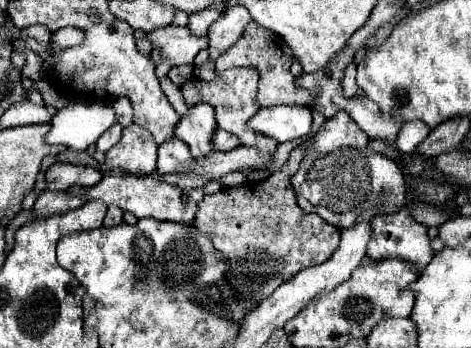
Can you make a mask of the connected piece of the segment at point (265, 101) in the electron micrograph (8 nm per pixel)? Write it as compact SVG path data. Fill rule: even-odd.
M253 20L243 30L243 36L215 60L217 70L227 70L233 66L257 68L257 72L259 72L257 104L259 106L271 108L271 106L279 106L279 104L297 104L297 106L309 106L311 104L311 94L295 84L295 78L289 70L291 68L291 48L275 32L259 26Z

